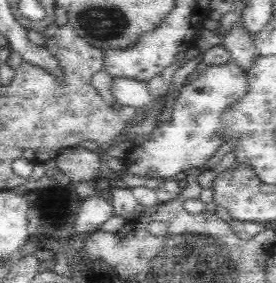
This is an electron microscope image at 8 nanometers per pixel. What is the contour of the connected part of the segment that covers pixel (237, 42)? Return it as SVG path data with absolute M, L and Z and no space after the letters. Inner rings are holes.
M243 28L232 29L223 39L222 45L229 52L232 63L246 74L251 73L259 52L256 50L253 38L244 32Z

